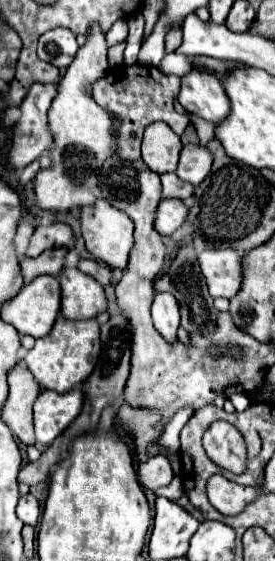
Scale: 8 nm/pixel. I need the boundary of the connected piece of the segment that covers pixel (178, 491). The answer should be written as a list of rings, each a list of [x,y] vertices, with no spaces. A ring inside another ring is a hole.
[[[175,477],[175,479],[171,481],[171,485],[169,485],[169,487],[161,487],[159,491],[155,491],[155,495],[163,495],[163,497],[167,497],[167,499],[171,499],[171,501],[177,501],[177,499],[183,495],[181,479],[179,479],[179,477]]]

